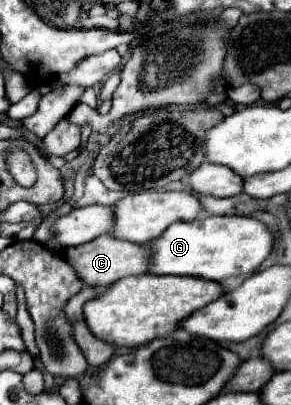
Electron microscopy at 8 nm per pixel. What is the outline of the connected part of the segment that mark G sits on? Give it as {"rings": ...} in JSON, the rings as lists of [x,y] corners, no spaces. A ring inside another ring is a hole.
{"rings":[[[201,216],[193,222],[177,222],[169,226],[157,240],[149,242],[153,258],[151,274],[199,276],[221,282],[229,276],[253,274],[273,250],[275,236],[267,224],[251,216]]]}

